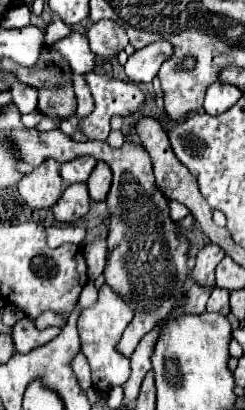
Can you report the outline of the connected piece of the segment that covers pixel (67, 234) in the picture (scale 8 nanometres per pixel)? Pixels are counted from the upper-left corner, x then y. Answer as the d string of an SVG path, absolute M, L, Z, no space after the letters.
M52 226L46 228L46 242L50 248L58 248L60 244L82 244L86 240L84 228L78 226Z

